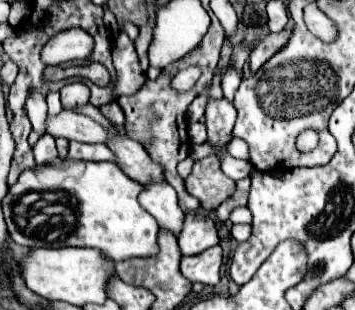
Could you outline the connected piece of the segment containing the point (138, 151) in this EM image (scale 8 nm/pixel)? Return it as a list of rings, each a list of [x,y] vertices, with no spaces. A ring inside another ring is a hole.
[[[118,136],[108,142],[108,148],[112,148],[112,152],[116,154],[120,170],[126,176],[130,176],[132,180],[136,180],[140,184],[164,180],[164,172],[162,172],[160,164],[152,162],[148,152],[144,150],[144,146],[138,144],[136,140],[132,140],[128,136]]]

